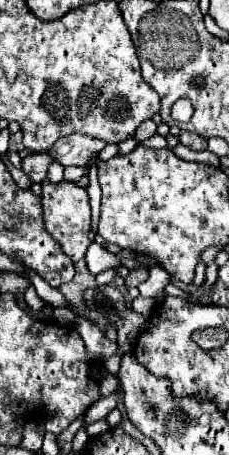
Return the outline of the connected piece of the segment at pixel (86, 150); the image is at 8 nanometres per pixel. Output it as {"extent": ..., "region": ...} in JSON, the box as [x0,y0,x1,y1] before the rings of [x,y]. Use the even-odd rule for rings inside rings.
{"extent":[46,133,104,167],"region":[[[72,133],[66,135],[62,139],[58,139],[52,149],[48,149],[46,153],[58,161],[60,165],[74,165],[74,167],[84,167],[94,155],[98,155],[104,149],[104,141],[94,139],[94,137],[86,137],[80,133]]]}

